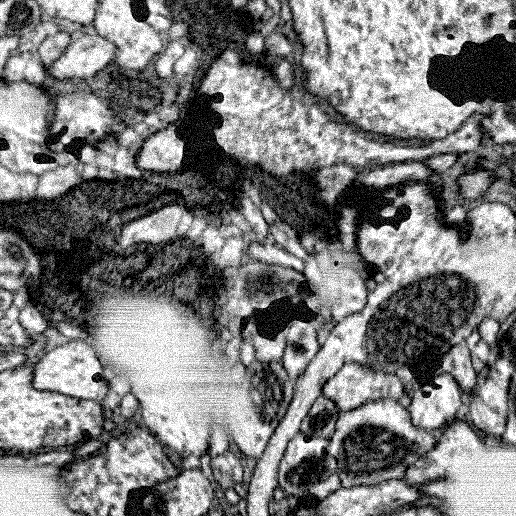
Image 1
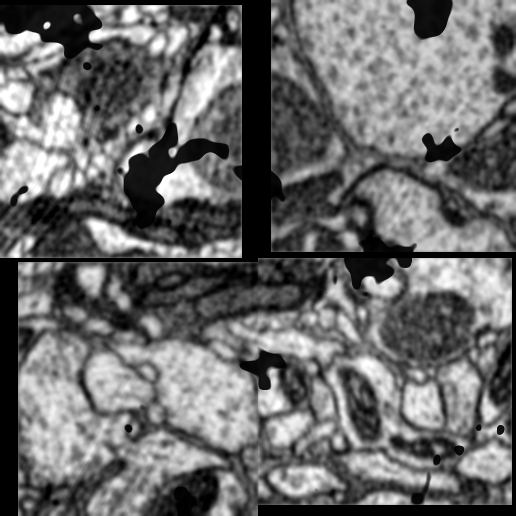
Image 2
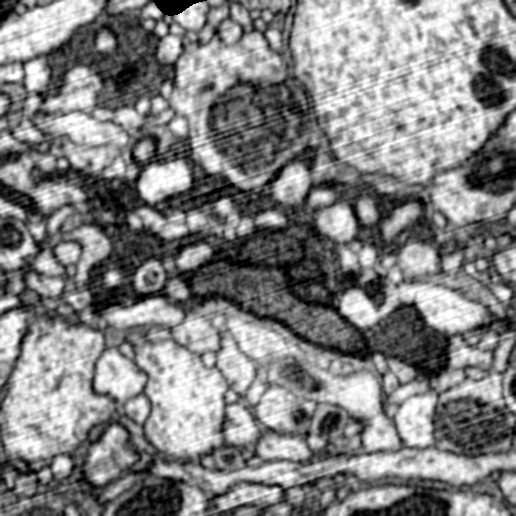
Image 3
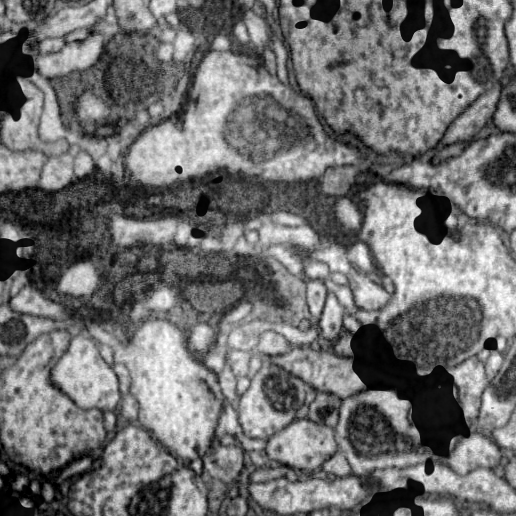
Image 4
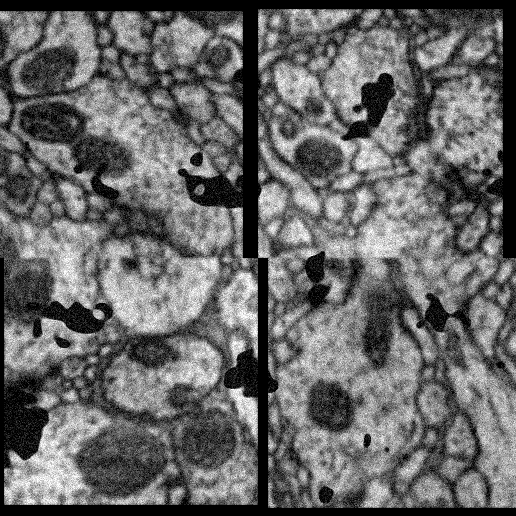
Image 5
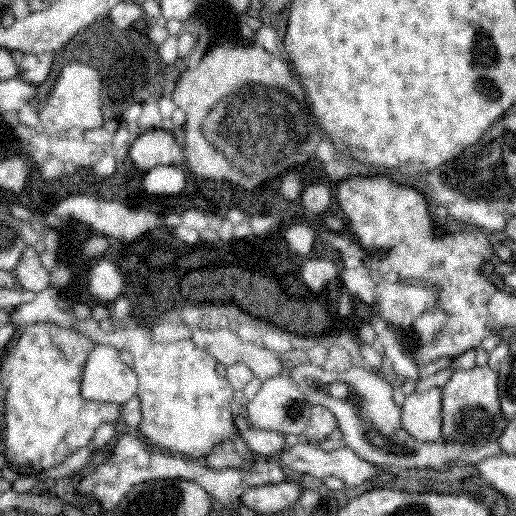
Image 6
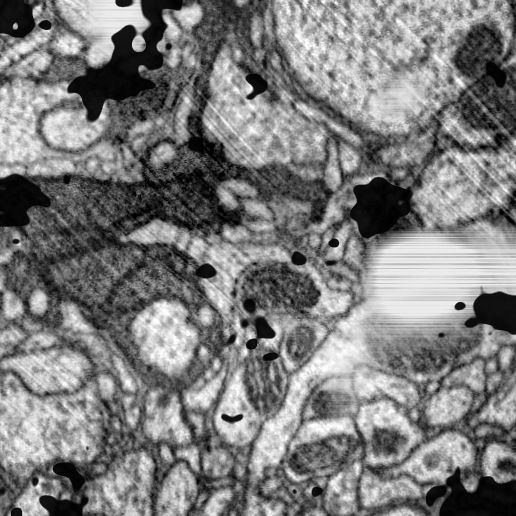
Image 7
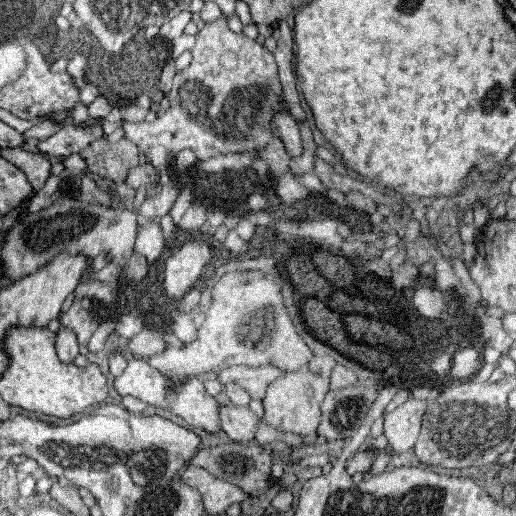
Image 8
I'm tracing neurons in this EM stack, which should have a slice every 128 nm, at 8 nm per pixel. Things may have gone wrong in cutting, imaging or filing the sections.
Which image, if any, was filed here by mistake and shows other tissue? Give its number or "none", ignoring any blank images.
5

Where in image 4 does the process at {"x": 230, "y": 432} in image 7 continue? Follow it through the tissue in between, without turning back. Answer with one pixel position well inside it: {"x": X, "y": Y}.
{"x": 274, "y": 397}

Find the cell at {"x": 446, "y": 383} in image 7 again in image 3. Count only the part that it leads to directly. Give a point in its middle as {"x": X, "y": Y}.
{"x": 471, "y": 417}

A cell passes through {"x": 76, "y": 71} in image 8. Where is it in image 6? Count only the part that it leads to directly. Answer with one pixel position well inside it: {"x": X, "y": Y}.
{"x": 35, "y": 68}

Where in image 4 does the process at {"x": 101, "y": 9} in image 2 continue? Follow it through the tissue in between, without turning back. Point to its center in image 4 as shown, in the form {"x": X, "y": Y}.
{"x": 71, "y": 18}

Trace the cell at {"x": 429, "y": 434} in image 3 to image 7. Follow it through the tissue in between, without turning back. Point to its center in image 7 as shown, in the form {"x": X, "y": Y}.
{"x": 447, "y": 409}

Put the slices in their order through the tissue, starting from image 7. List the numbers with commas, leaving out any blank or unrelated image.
7, 1, 4, 2, 6, 3, 8

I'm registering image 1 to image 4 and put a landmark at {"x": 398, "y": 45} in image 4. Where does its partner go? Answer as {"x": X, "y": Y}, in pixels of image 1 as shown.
{"x": 412, "y": 55}

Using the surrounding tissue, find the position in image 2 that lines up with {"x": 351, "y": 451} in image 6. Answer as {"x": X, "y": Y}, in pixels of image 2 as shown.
{"x": 356, "y": 441}

